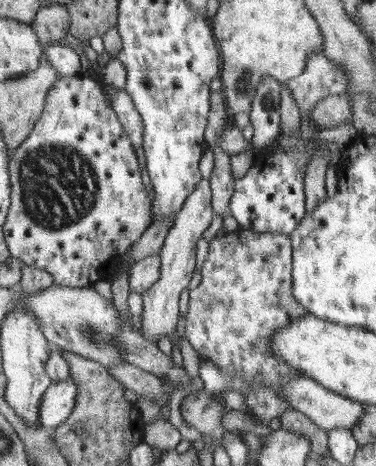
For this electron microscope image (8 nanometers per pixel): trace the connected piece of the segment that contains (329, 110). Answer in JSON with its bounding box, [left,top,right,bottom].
[306,94,352,128]

